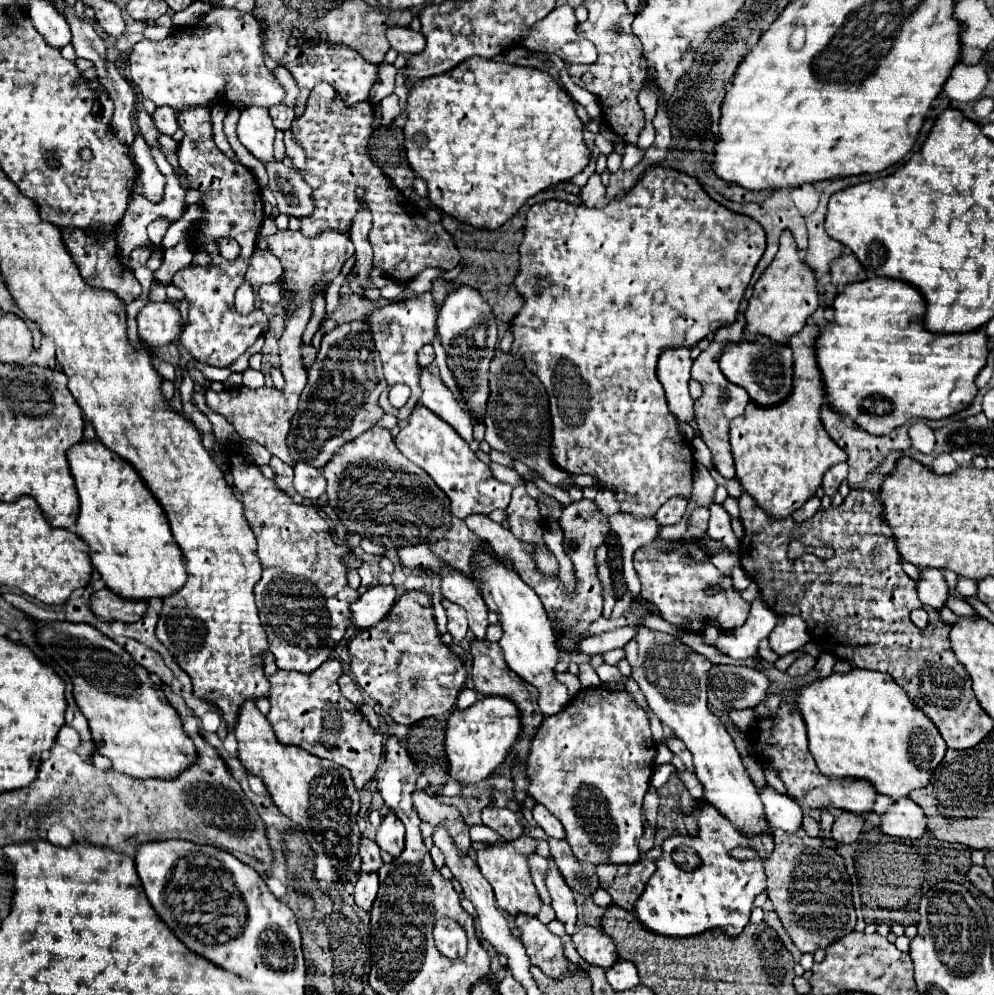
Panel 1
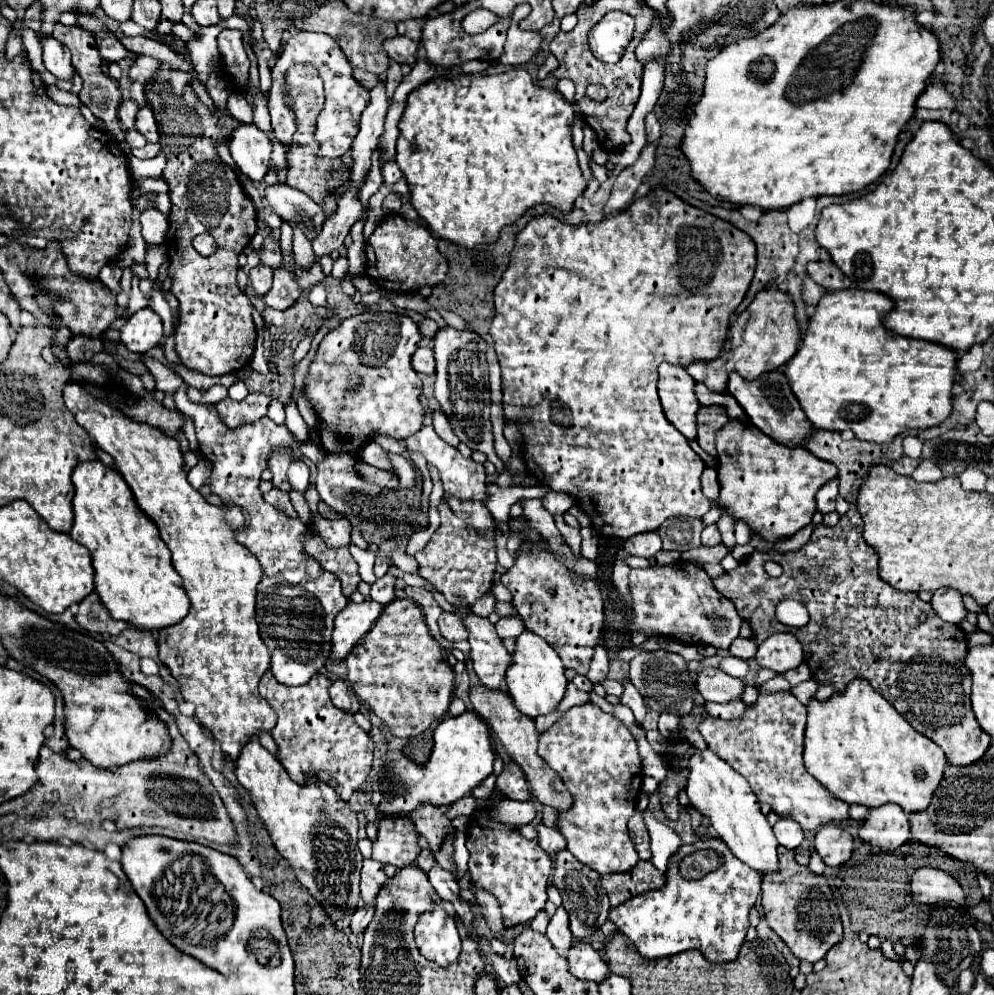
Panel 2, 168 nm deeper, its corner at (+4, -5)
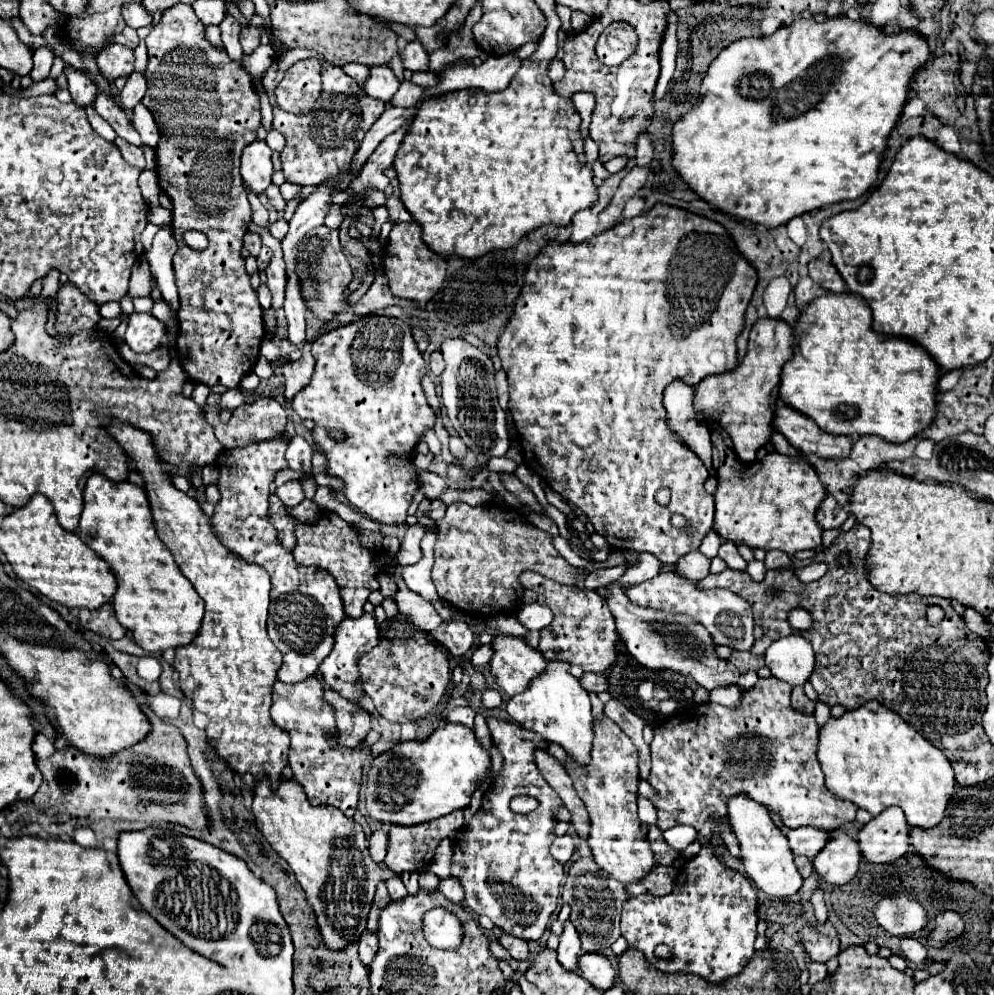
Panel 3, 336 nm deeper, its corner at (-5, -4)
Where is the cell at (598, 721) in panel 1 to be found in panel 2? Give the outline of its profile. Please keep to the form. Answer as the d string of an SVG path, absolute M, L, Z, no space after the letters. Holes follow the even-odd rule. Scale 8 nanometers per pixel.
M595 704L575 706L539 736L539 756L563 778L573 796L571 810L559 814L567 850L601 876L629 872L639 856L627 834L627 820L641 790L641 762L631 732Z

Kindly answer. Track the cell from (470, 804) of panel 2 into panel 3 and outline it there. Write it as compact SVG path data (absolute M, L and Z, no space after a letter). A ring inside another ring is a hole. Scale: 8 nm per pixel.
M454 811L448 813L446 817L440 817L438 821L428 821L422 825L392 825L388 831L388 855L384 859L384 863L394 871L394 873L402 873L402 871L418 871L424 865L428 865L434 857L436 847L440 845L442 839L446 839L450 835L452 829L462 827L462 811Z

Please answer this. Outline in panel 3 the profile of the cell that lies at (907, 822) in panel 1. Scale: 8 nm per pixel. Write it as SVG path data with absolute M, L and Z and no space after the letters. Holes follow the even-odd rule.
M898 807L884 809L858 833L862 855L872 863L892 863L910 851L910 825Z

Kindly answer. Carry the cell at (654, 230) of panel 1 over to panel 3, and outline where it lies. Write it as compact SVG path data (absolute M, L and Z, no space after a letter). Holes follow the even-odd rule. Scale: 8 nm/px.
M662 203L654 205L648 213L642 213L642 215L638 215L638 217L634 217L634 219L626 219L626 221L614 225L612 229L608 229L608 231L604 231L604 233L592 237L590 241L582 241L582 243L572 243L572 241L556 243L556 241L550 241L550 243L546 243L546 249L542 249L542 253L528 265L526 283L524 283L522 293L520 293L516 305L514 305L514 315L510 317L510 321L508 321L506 329L504 329L504 333L502 333L500 339L498 339L498 355L500 355L500 359L502 359L502 367L504 367L506 375L508 375L508 385L510 385L510 403L508 403L508 409L510 409L510 413L512 413L516 431L518 431L518 435L520 435L520 437L518 437L518 439L520 439L520 445L522 445L522 449L526 451L526 453L524 453L524 463L526 463L532 471L536 471L540 477L544 477L544 481L546 481L554 491L558 491L566 501L572 501L578 509L582 509L584 515L588 517L588 521L594 525L596 533L600 533L614 549L648 551L648 553L656 555L662 563L676 563L682 555L686 555L686 553L690 553L690 551L696 551L696 549L700 547L704 535L706 535L708 529L712 527L712 523L714 523L714 499L712 499L712 495L708 495L706 489L704 489L704 483L706 483L706 479L708 479L708 469L704 467L704 463L702 463L700 457L694 457L694 453L690 453L690 449L686 449L686 445L682 445L682 441L678 441L678 437L674 437L674 433L670 433L670 427L667 425L667 413L664 411L664 405L662 405L662 391L664 391L664 387L666 387L672 379L684 379L684 381L690 383L690 385L698 385L706 375L712 375L712 373L726 373L726 371L732 371L732 369L738 365L738 359L736 359L736 357L738 357L738 355L736 355L736 337L738 337L738 333L740 333L742 327L744 327L744 313L746 313L746 307L748 307L748 303L750 303L750 297L752 297L752 293L754 293L754 289L756 289L756 283L758 283L758 271L754 269L754 265L750 265L750 261L746 261L746 259L738 253L738 249L736 249L736 245L734 245L730 233L726 233L726 229L724 229L720 223L710 221L710 219L706 219L706 217L702 217L702 215L696 215L696 213L678 209L678 207L662 205ZM662 487L668 487L670 493L672 493L670 503L668 503L666 507L656 503L656 491L662 489ZM672 513L684 515L684 517L690 521L690 531L682 531L682 533L678 531L678 533L676 533L676 527L670 525L670 515L672 515Z

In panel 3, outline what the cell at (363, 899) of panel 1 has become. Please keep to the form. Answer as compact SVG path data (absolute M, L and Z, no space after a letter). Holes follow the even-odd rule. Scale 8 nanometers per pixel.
M370 931L362 933L362 937L358 939L358 953L360 953L362 963L370 965L372 957L376 955L376 951L378 951L378 937L376 937L376 933L370 933Z

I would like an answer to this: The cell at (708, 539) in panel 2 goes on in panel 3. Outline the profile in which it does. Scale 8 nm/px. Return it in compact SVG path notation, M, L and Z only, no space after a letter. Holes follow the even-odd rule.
M724 541L718 549L718 557L722 557L730 569L736 569L736 571L742 571L746 569L746 561L740 557L740 553L736 551L736 545L730 545L730 541Z

